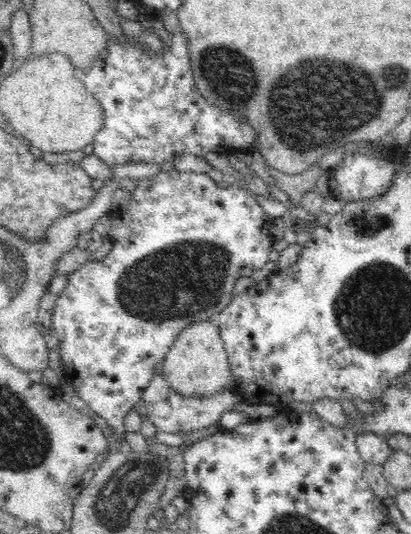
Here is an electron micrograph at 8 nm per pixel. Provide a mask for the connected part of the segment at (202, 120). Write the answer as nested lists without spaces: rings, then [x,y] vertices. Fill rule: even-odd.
[[[172,21],[169,27],[173,31],[173,37],[171,45],[164,44],[163,55],[154,51],[155,55],[151,58],[136,47],[136,41],[129,39],[124,44],[107,43],[105,51],[93,63],[92,69],[83,73],[83,83],[99,100],[105,114],[103,129],[100,129],[92,143],[94,154],[109,166],[139,162],[155,163],[161,166],[166,162],[172,163],[175,158],[185,152],[201,157],[208,151],[217,151],[229,156],[239,150],[254,149],[256,135],[253,128],[246,123],[246,119],[239,121],[234,115],[223,113],[218,107],[209,105],[197,91],[186,35]]]

